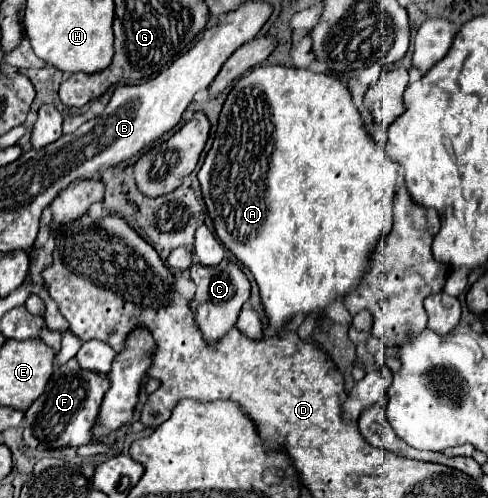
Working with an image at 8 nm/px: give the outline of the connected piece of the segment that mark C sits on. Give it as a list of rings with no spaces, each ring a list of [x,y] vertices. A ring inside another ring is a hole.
[[[224,259],[220,265],[214,265],[214,267],[194,263],[190,267],[190,275],[192,275],[194,283],[198,285],[196,299],[200,301],[200,305],[196,309],[196,323],[198,323],[200,331],[204,333],[204,339],[208,343],[216,343],[222,335],[226,335],[226,331],[230,331],[230,327],[234,327],[242,305],[250,297],[250,281],[244,275],[242,267],[230,259]]]

